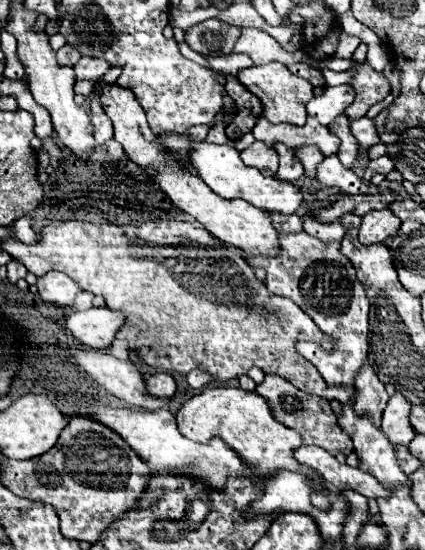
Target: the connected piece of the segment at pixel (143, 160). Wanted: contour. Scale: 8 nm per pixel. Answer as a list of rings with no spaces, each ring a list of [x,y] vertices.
[[[98,79],[94,83],[94,91],[100,99],[100,105],[104,109],[104,113],[112,119],[114,123],[114,139],[124,147],[126,155],[138,163],[144,171],[148,171],[148,175],[154,179],[154,183],[170,197],[170,201],[180,207],[182,211],[186,211],[188,215],[192,215],[198,223],[202,223],[214,237],[218,237],[224,245],[232,245],[238,247],[246,253],[252,255],[280,255],[280,241],[278,241],[278,231],[272,227],[272,221],[268,219],[268,213],[264,213],[262,209],[252,207],[250,203],[242,201],[242,199],[222,199],[220,195],[216,195],[198,175],[192,175],[186,167],[178,165],[174,161],[174,157],[160,147],[158,143],[158,135],[152,133],[152,129],[146,123],[146,113],[140,107],[140,103],[136,101],[136,97],[132,95],[132,91],[118,87],[116,83],[104,83],[102,79]]]

